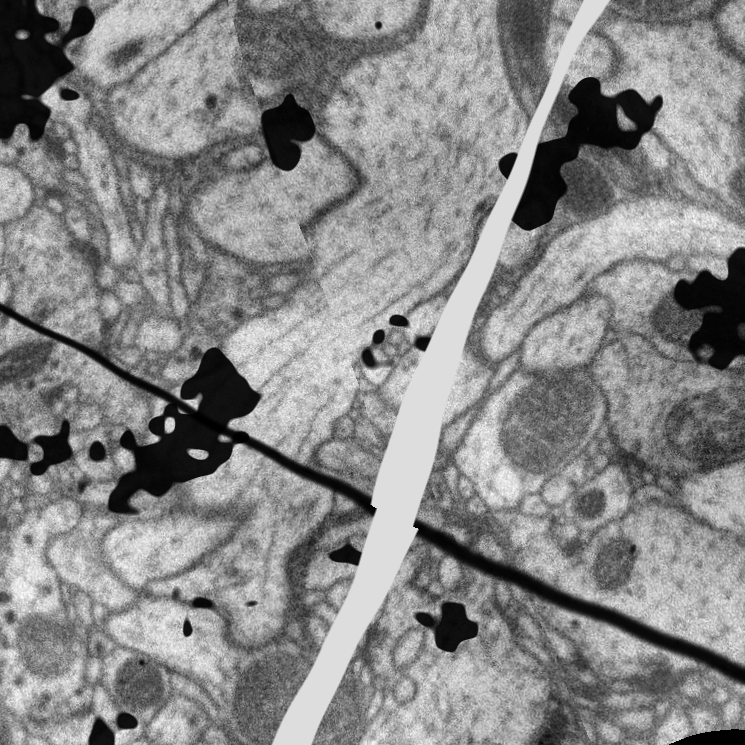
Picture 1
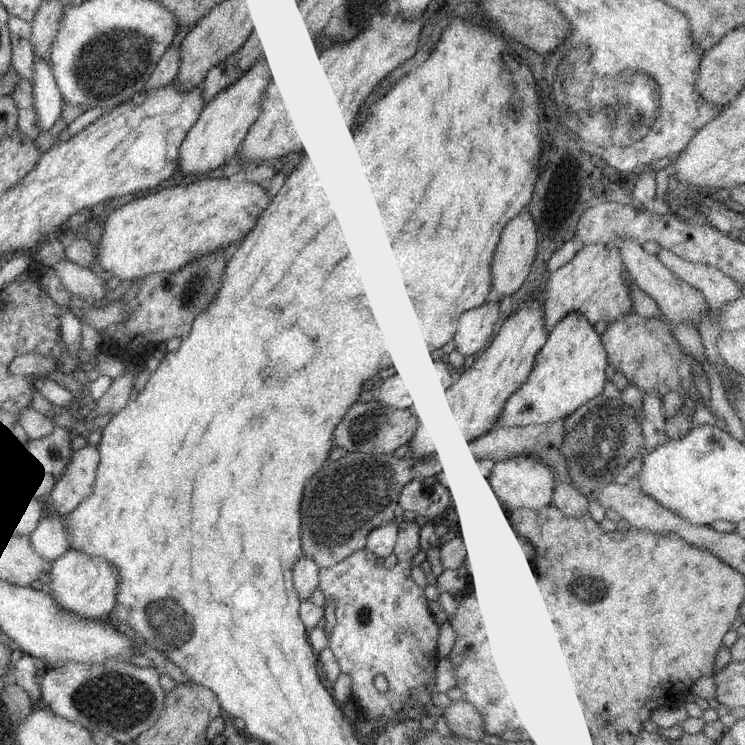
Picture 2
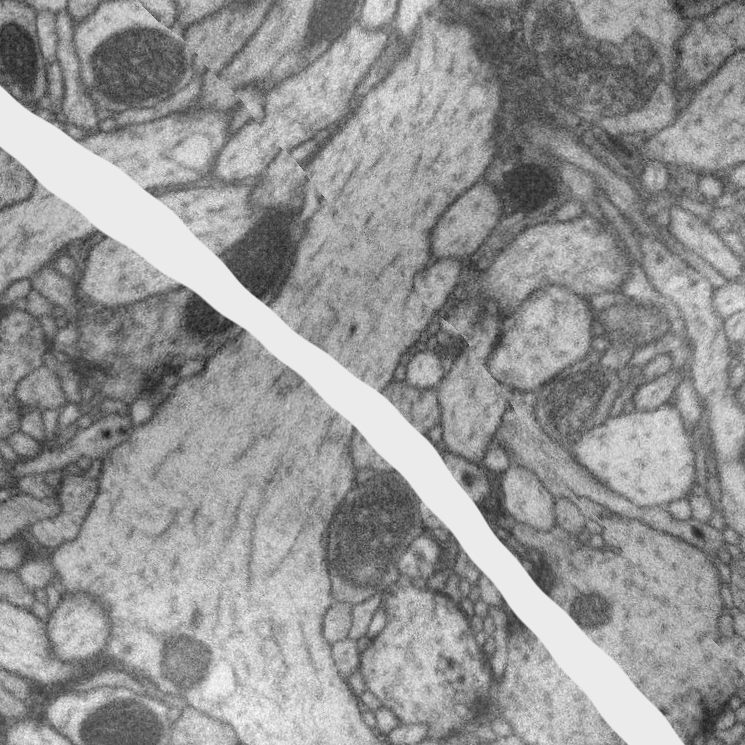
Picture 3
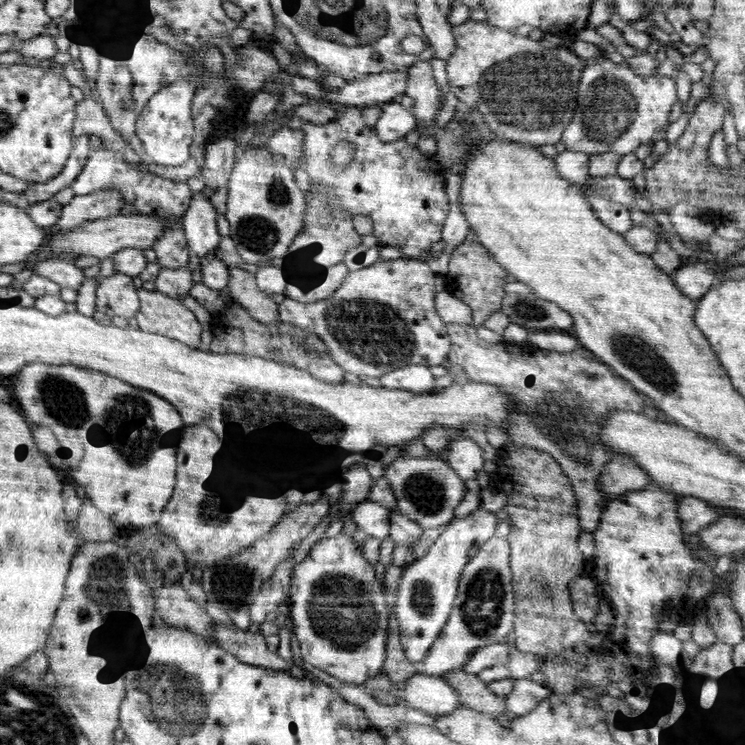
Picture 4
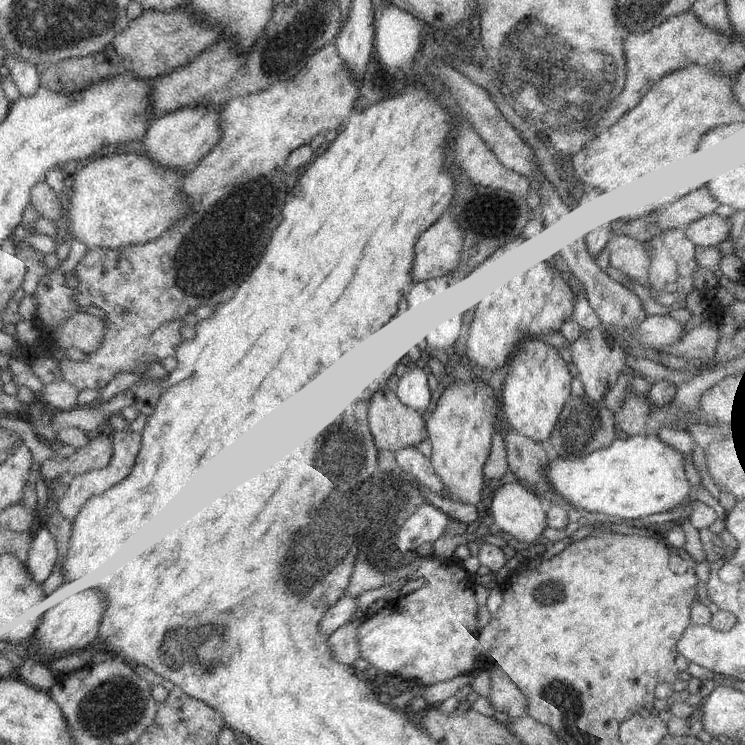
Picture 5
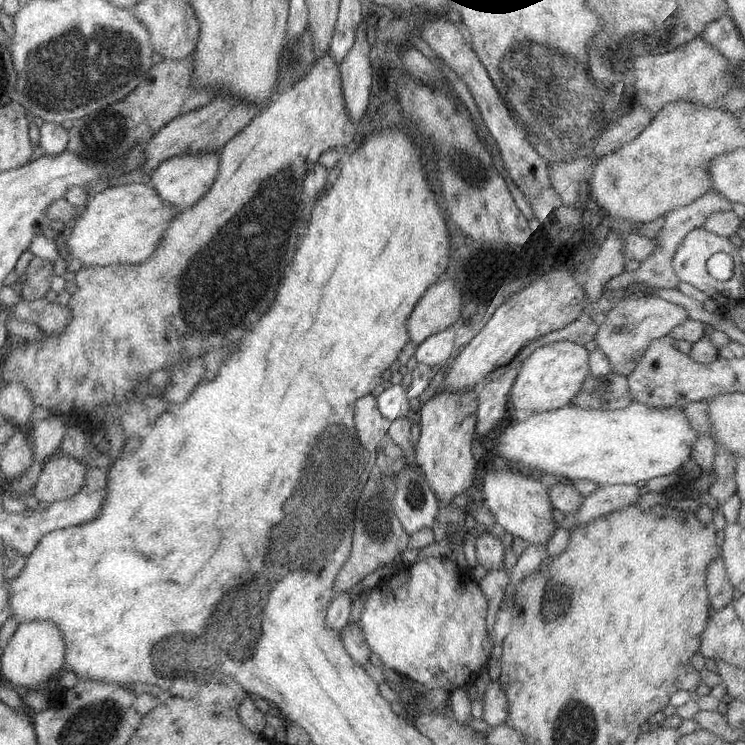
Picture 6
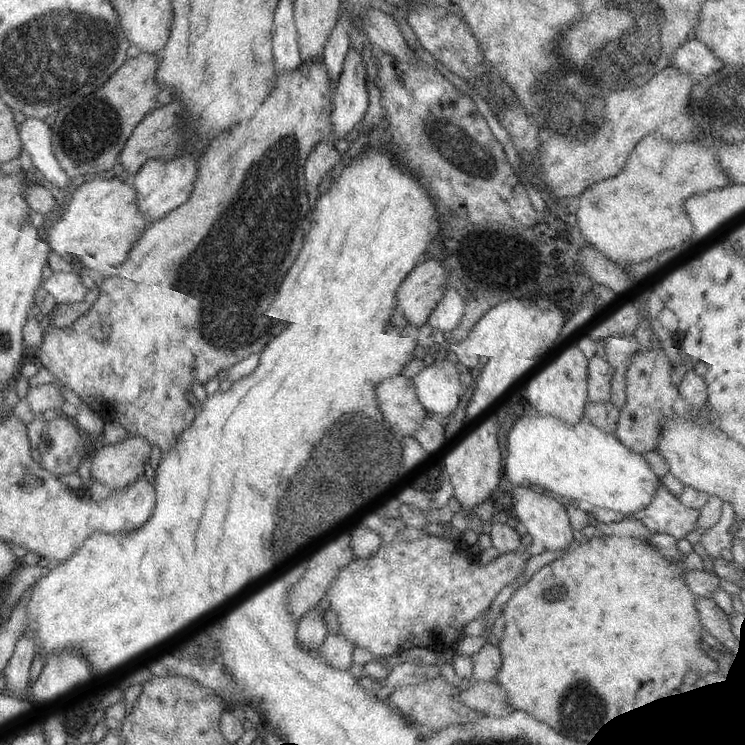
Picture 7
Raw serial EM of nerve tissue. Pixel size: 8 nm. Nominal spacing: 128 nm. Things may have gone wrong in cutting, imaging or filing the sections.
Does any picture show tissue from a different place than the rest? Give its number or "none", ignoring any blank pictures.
4

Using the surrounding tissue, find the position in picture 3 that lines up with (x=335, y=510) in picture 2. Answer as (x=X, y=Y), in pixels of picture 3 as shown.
(x=365, y=534)

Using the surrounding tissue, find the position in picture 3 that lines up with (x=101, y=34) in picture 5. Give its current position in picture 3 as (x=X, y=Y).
(x=162, y=88)

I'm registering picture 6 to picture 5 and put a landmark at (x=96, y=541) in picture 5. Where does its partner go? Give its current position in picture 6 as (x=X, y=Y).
(x=63, y=571)

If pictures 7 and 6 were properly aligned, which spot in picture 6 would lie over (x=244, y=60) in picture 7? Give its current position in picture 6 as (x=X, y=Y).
(x=255, y=84)

